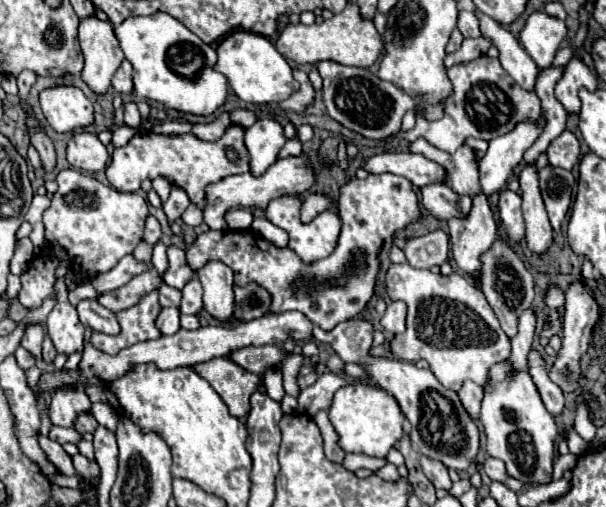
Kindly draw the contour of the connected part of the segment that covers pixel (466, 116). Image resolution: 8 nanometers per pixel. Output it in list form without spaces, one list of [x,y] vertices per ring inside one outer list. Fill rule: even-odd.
[[[482,54],[476,60],[456,64],[448,68],[448,78],[452,82],[452,96],[444,100],[444,116],[440,120],[424,120],[420,112],[416,112],[416,126],[414,130],[408,132],[399,132],[388,144],[384,150],[391,150],[400,139],[406,142],[412,142],[416,138],[426,138],[432,146],[446,150],[446,152],[456,152],[466,138],[482,138],[482,140],[492,140],[498,138],[506,132],[510,132],[518,122],[522,120],[536,120],[540,116],[540,98],[536,92],[528,92],[520,88],[500,66],[498,58],[490,58]]]

